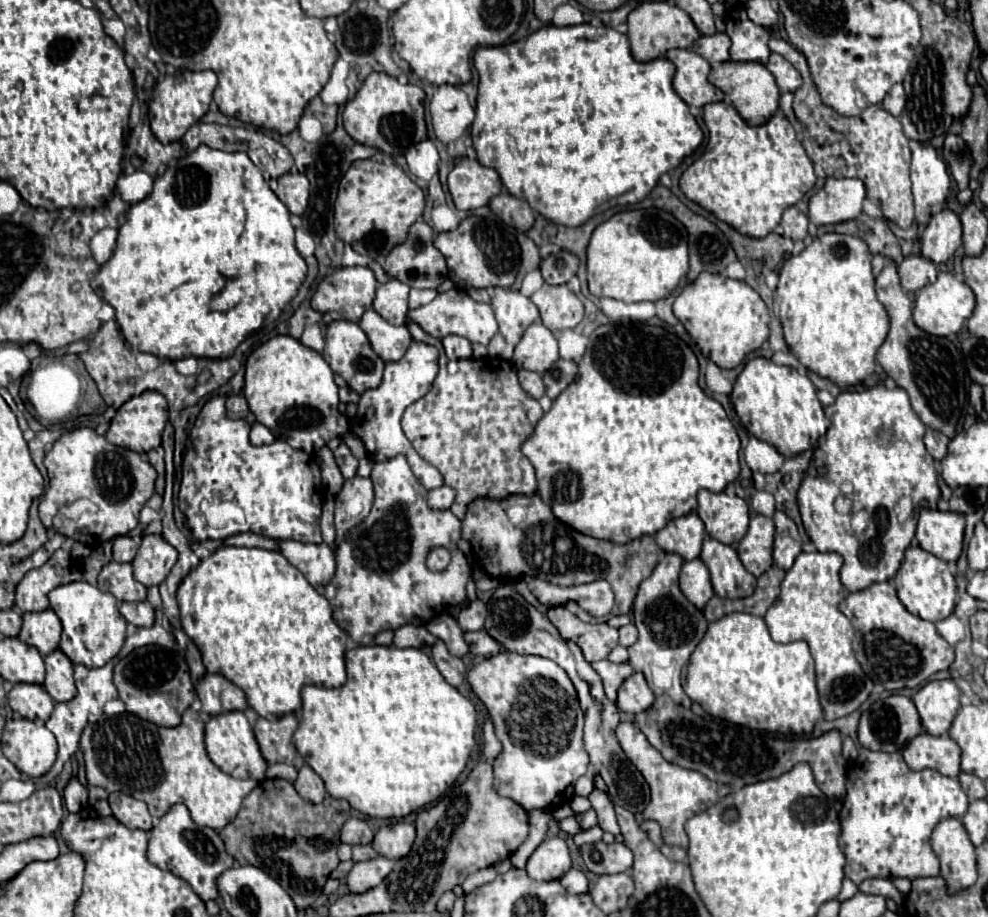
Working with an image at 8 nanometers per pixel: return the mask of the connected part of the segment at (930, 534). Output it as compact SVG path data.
M923 509L917 521L917 543L921 549L945 561L957 561L963 551L965 517L953 511Z

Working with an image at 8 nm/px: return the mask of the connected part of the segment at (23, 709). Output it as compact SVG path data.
M17 683L9 693L9 705L25 719L47 721L53 713L55 703L41 685Z

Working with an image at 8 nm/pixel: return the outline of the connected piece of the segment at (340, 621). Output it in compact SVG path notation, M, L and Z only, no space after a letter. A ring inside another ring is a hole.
M403 455L375 463L371 479L375 485L373 509L337 545L337 571L325 587L325 597L333 607L337 625L345 629L357 643L365 645L371 643L379 631L395 631L403 625L427 625L445 607L463 605L467 599L465 585L473 573L467 557L457 549L457 541L461 539L461 521L449 509L445 513L439 513L427 505L427 489L417 481ZM433 547L447 547L451 551L451 563L441 573L429 571L425 565L425 557Z

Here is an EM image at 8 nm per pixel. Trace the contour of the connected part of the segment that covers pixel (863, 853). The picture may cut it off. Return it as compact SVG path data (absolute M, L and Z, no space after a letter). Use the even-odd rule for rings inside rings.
M859 749L859 757L849 763L847 769L847 795L843 801L843 809L839 811L841 821L841 851L847 859L845 875L859 885L865 879L919 879L919 877L935 877L939 875L939 859L931 847L931 831L945 817L963 817L967 811L967 795L959 785L959 779L951 779L941 775L935 769L911 771L905 765L903 755L883 753Z

